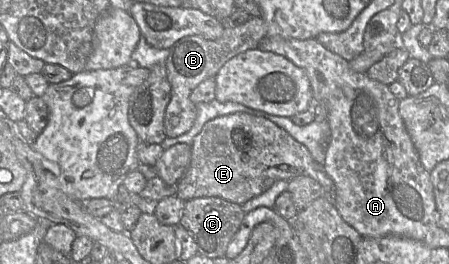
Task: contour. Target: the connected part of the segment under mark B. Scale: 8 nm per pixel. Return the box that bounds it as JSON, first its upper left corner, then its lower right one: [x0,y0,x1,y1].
[165,16,266,138]

